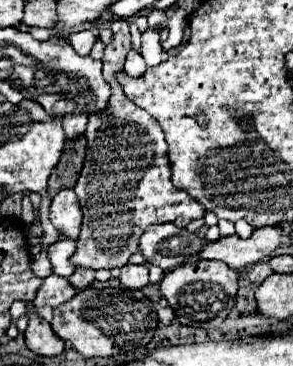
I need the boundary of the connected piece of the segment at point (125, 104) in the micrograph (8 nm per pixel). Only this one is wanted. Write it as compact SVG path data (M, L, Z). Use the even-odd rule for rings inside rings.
M126 20L110 24L114 40L106 46L102 64L104 80L110 84L110 112L106 116L90 116L86 126L86 162L74 192L80 200L84 222L78 236L78 248L70 258L74 266L84 268L122 268L128 258L138 252L138 238L150 224L174 222L178 228L202 218L206 208L188 192L174 188L170 176L170 160L166 156L166 140L160 124L142 108L132 104L122 86L114 78L124 70L124 60L130 48L130 30Z

